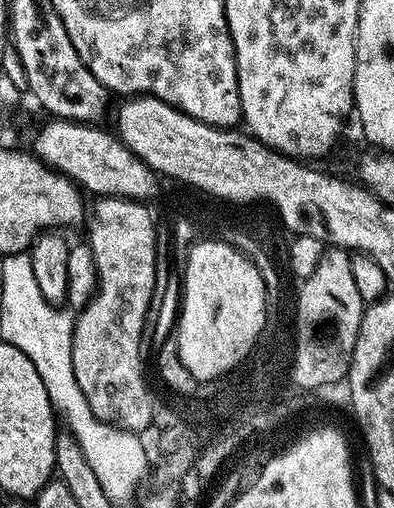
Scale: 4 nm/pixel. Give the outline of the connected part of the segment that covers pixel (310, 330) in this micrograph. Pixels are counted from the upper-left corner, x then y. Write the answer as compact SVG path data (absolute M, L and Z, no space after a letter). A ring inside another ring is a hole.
M329 247L314 274L299 285L300 293L294 303L294 310L300 313L300 342L294 380L299 380L300 384L336 383L348 375L354 342L358 342L358 326L362 326L366 307L350 271L351 261L352 256L345 249Z

